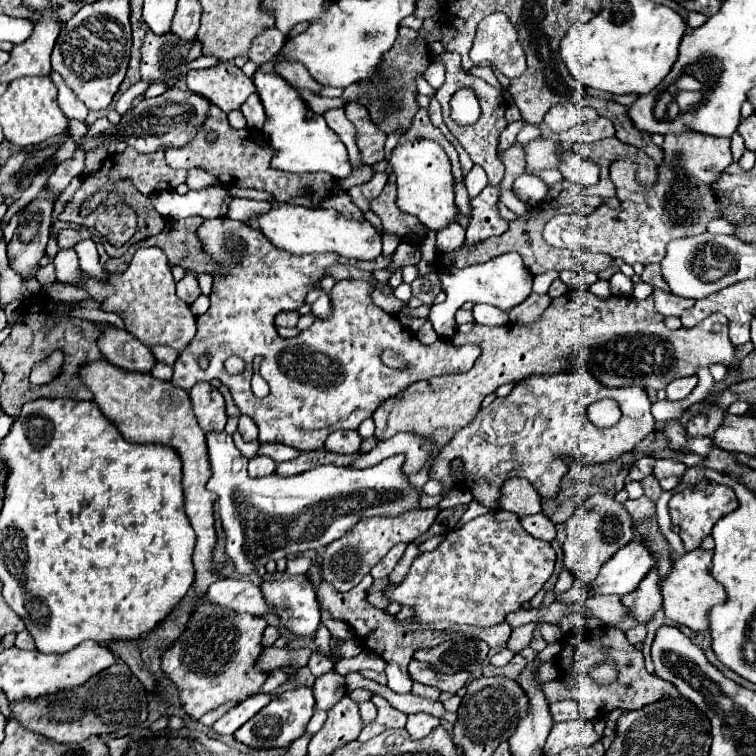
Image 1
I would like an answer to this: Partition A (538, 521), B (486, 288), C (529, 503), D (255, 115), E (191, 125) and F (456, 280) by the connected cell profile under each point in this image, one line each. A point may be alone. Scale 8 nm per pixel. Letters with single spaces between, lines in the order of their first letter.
A
B F
C
D
E

